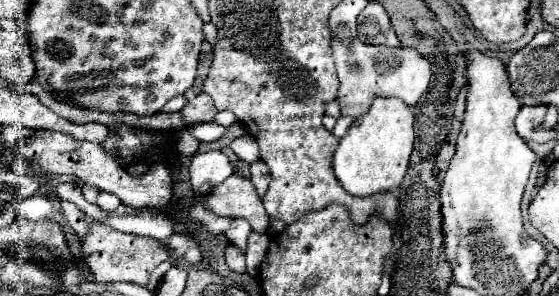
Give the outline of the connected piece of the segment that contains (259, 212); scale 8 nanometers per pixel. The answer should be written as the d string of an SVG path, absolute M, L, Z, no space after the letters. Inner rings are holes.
M230 175L220 187L214 187L206 197L206 205L212 207L214 213L226 217L244 217L250 221L252 229L258 233L266 233L270 225L270 217L262 205L262 199L256 195L254 185L240 177Z

